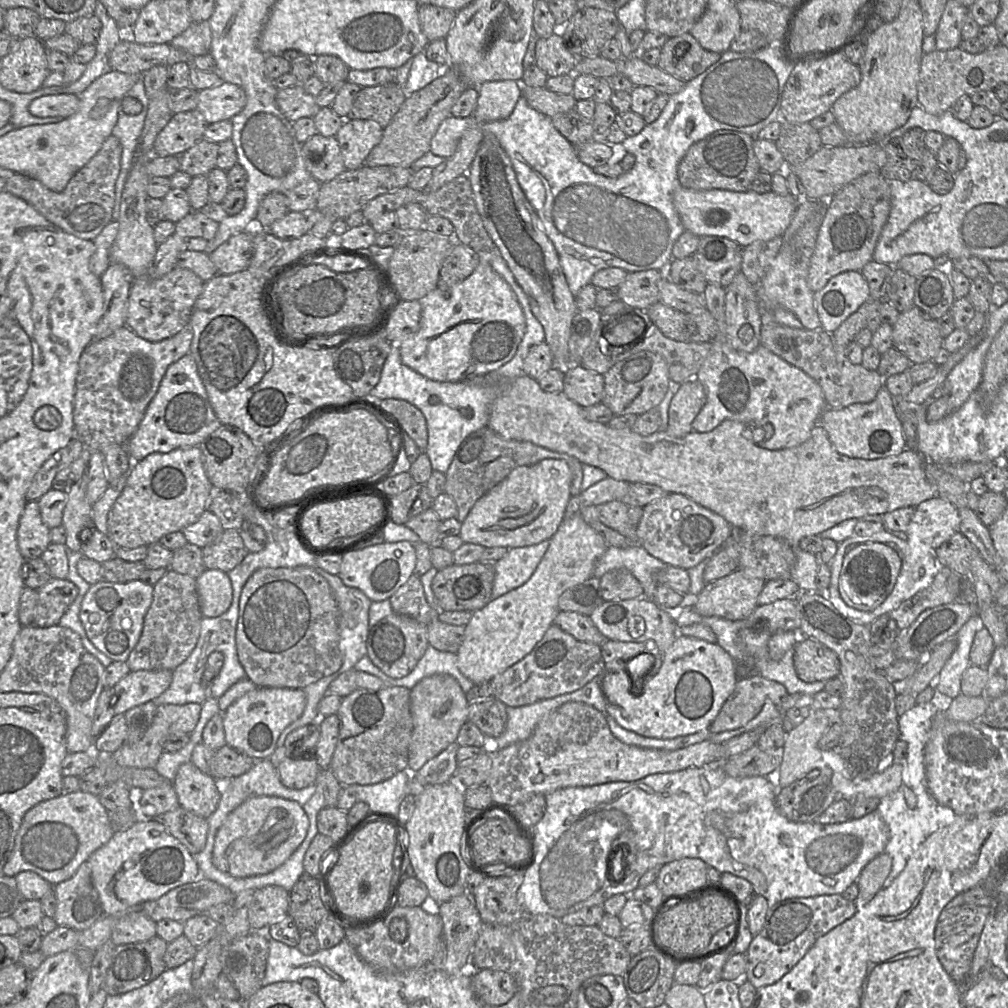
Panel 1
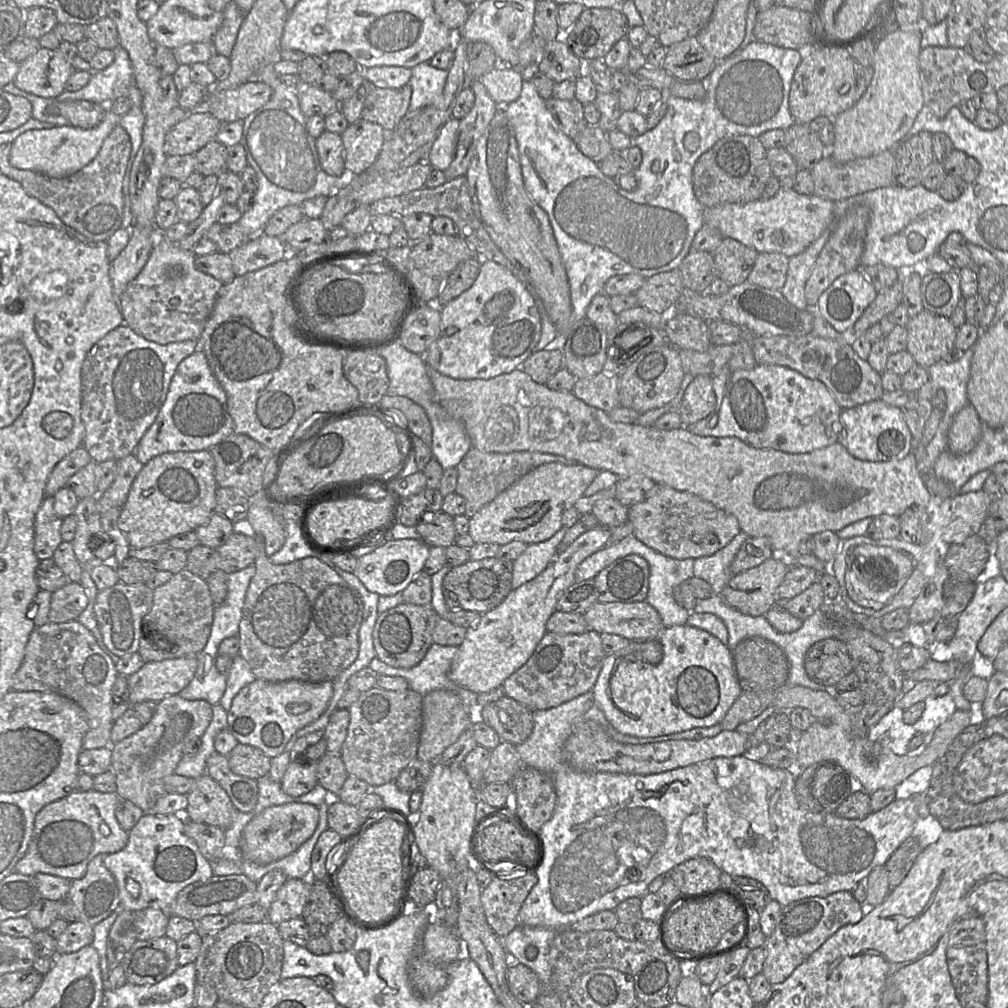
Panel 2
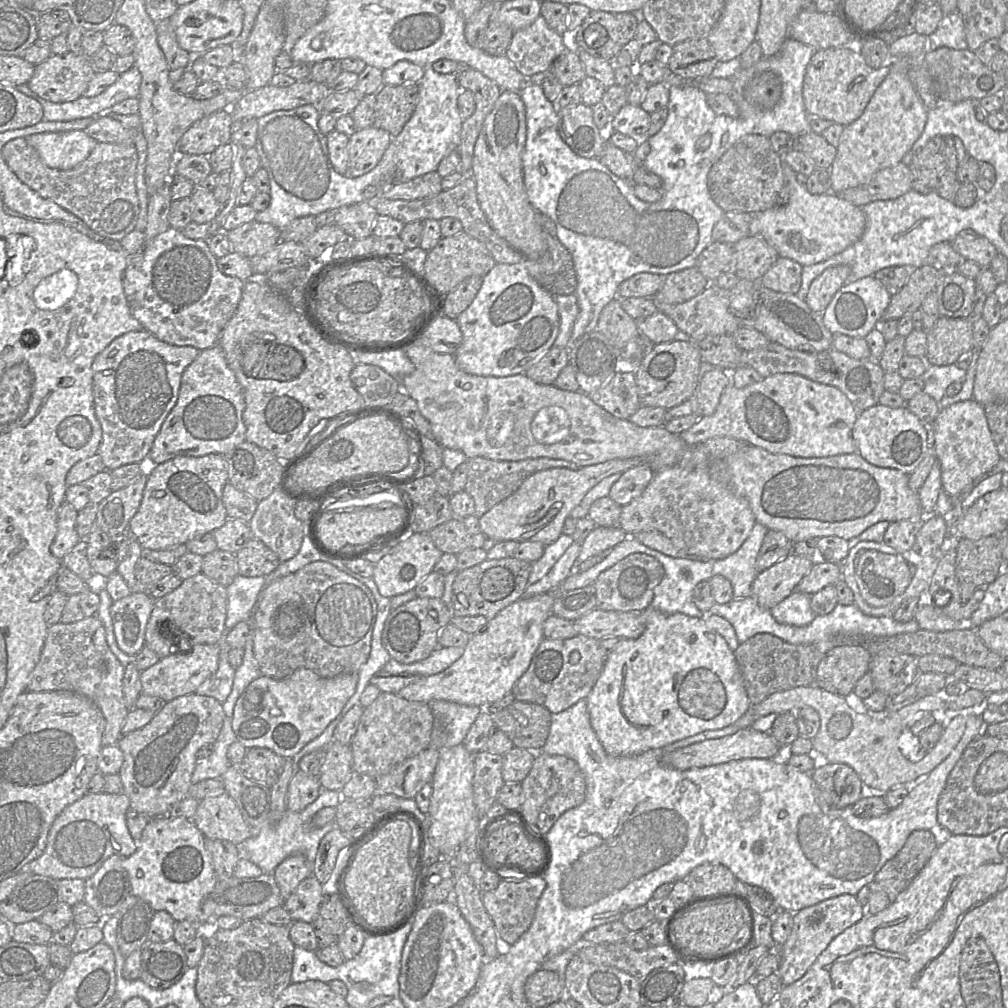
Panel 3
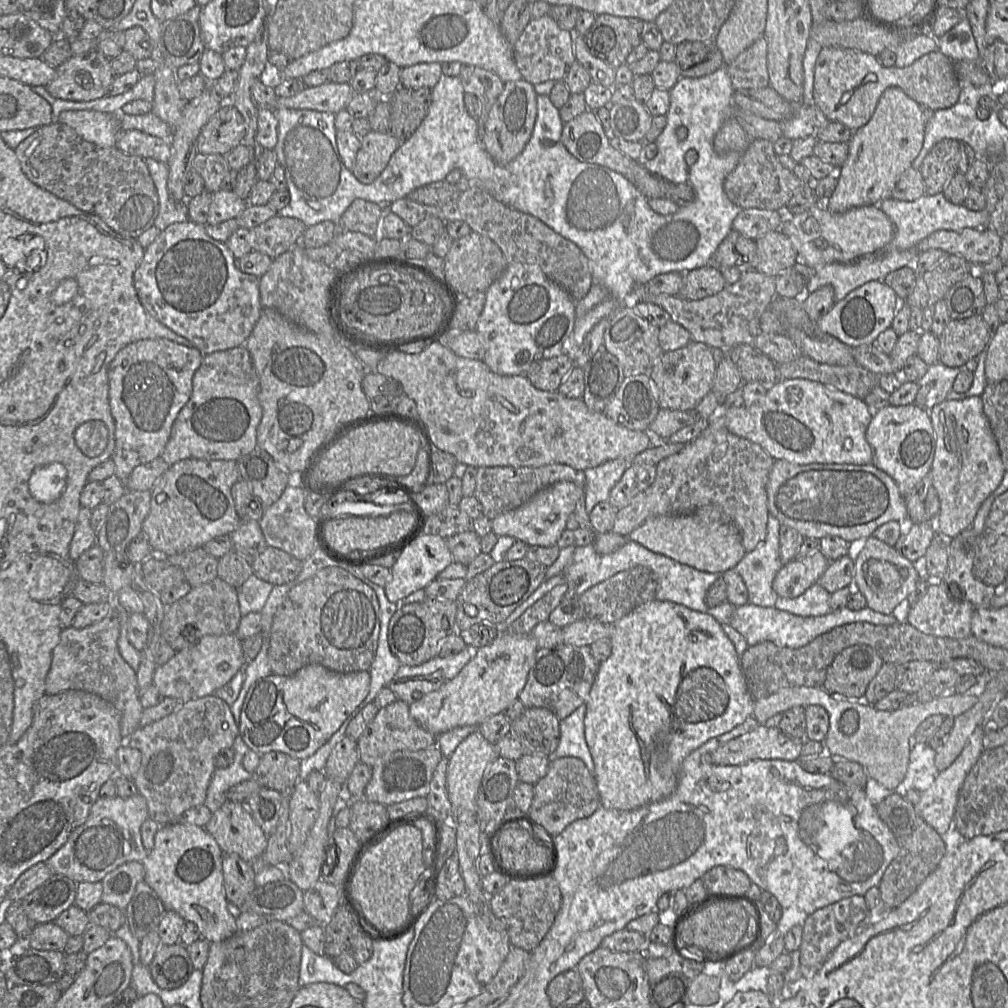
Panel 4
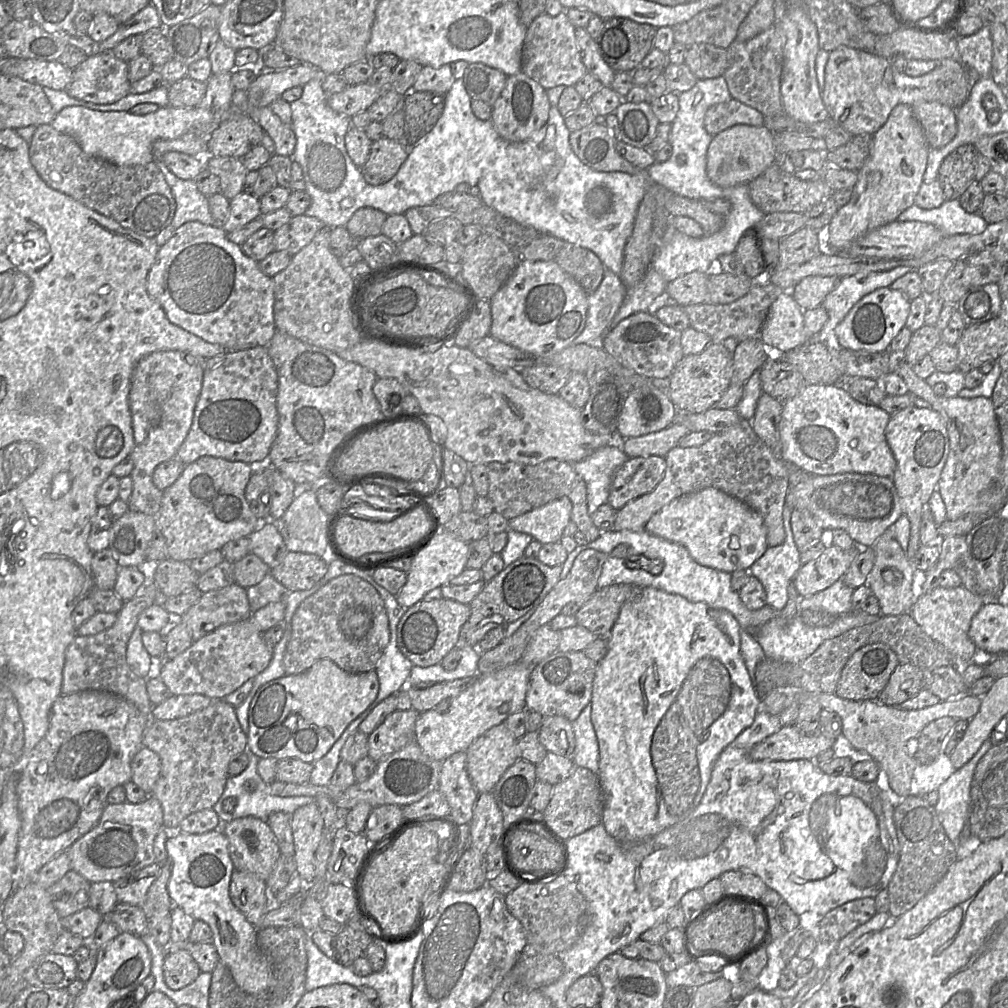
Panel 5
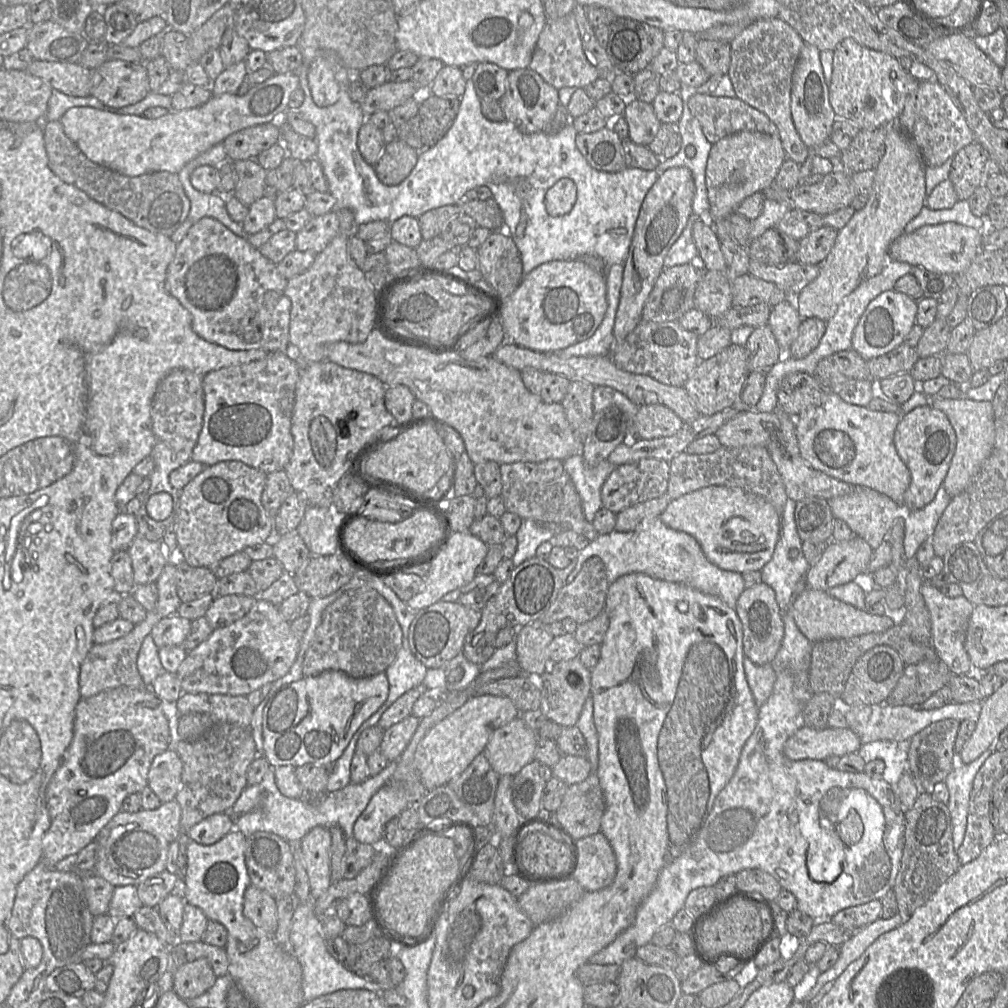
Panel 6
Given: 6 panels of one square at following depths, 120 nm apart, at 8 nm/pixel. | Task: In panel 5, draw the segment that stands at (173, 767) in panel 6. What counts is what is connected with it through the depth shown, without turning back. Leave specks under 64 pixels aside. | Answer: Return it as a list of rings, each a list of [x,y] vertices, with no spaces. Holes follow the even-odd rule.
[[[141,748],[131,761],[131,781],[151,795],[161,772],[161,760],[157,753]]]

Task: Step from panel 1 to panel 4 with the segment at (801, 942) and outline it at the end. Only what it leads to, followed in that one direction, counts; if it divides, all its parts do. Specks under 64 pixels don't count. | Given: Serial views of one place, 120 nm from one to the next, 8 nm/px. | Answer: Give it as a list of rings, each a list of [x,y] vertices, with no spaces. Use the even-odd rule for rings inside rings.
[[[852,896],[808,915],[802,926],[802,941],[798,949],[802,977],[817,972],[841,942],[856,934],[858,927],[867,919],[869,913],[864,896]]]

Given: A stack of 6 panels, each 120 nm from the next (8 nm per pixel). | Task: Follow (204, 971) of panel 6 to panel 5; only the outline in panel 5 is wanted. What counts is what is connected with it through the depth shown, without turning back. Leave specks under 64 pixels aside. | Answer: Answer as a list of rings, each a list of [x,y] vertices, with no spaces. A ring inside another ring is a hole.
[[[179,950],[165,955],[164,982],[171,990],[178,990],[189,985],[200,973],[200,968],[189,952]]]

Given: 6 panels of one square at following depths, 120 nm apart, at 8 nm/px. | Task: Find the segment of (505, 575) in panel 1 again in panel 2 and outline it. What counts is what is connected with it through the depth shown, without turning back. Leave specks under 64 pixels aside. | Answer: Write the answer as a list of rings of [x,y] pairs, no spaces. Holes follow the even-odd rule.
[[[562,527],[550,539],[535,544],[528,544],[526,550],[516,558],[512,569],[512,589],[539,575],[554,559],[562,542],[566,529]]]

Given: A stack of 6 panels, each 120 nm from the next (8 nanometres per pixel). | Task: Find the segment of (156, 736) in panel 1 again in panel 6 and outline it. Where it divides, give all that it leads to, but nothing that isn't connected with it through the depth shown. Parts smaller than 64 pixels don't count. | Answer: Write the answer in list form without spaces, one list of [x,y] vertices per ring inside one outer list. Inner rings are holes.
[[[228,722],[216,723],[193,742],[175,739],[171,749],[178,754],[183,765],[181,787],[175,801],[181,808],[180,824],[186,833],[206,817],[232,810],[248,785],[248,768],[258,756],[251,729]]]

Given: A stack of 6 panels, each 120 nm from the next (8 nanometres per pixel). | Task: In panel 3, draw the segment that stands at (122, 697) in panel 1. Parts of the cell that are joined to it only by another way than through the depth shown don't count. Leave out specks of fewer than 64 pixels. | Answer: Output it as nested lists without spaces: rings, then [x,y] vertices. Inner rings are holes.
[[[218,644],[194,645],[191,650],[161,658],[156,664],[140,673],[141,694],[160,698],[164,703],[178,697],[193,694],[218,668],[220,646]]]

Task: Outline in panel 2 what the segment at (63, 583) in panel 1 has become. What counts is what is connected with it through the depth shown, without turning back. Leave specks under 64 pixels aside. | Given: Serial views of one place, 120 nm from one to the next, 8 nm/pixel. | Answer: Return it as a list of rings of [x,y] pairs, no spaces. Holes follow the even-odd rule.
[[[69,582],[52,593],[48,623],[65,623],[77,620],[87,605],[88,597],[82,585]]]

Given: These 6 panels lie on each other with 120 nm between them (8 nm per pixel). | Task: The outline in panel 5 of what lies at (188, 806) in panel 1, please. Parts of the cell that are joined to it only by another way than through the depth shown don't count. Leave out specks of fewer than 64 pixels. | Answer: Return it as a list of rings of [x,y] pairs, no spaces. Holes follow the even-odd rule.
[[[253,816],[237,818],[230,822],[220,822],[217,830],[221,830],[229,841],[229,854],[236,870],[248,871],[266,881],[280,854],[275,835],[266,821]]]

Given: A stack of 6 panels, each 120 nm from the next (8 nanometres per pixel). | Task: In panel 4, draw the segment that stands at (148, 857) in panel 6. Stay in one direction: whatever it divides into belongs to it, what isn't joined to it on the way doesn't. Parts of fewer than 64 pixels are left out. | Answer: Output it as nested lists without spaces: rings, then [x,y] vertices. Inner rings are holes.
[[[140,794],[129,798],[98,798],[86,821],[45,863],[53,874],[64,875],[76,883],[100,882],[120,865],[131,861],[142,862],[147,857],[148,851],[143,846],[140,828],[148,818],[147,802]]]

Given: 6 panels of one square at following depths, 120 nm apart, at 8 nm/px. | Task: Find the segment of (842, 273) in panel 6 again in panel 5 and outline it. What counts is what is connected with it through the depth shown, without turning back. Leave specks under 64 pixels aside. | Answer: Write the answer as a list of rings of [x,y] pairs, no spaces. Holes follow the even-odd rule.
[[[896,105],[884,125],[872,135],[870,155],[858,170],[858,179],[852,189],[850,200],[839,208],[831,219],[828,240],[831,249],[836,252],[847,250],[855,240],[880,226],[897,220],[904,210],[914,205],[915,196],[923,183],[929,148],[924,131],[914,116],[911,106]],[[810,275],[800,280],[790,292],[803,310],[813,309],[823,305],[839,280],[836,276]]]

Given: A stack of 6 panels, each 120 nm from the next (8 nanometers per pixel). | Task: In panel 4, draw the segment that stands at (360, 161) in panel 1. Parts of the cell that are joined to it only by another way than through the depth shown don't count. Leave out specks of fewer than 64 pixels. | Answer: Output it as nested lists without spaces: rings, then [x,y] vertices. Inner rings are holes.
[[[371,131],[361,138],[352,170],[363,184],[371,184],[385,169],[401,142],[387,133]]]

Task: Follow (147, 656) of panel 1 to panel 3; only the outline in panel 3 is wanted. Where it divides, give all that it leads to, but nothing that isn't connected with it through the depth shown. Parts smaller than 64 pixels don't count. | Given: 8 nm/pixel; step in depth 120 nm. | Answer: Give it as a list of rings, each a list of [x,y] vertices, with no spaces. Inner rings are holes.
[[[200,573],[183,580],[171,593],[154,600],[146,627],[145,645],[160,658],[190,651],[191,645],[217,644],[224,636],[227,616],[227,589]]]

